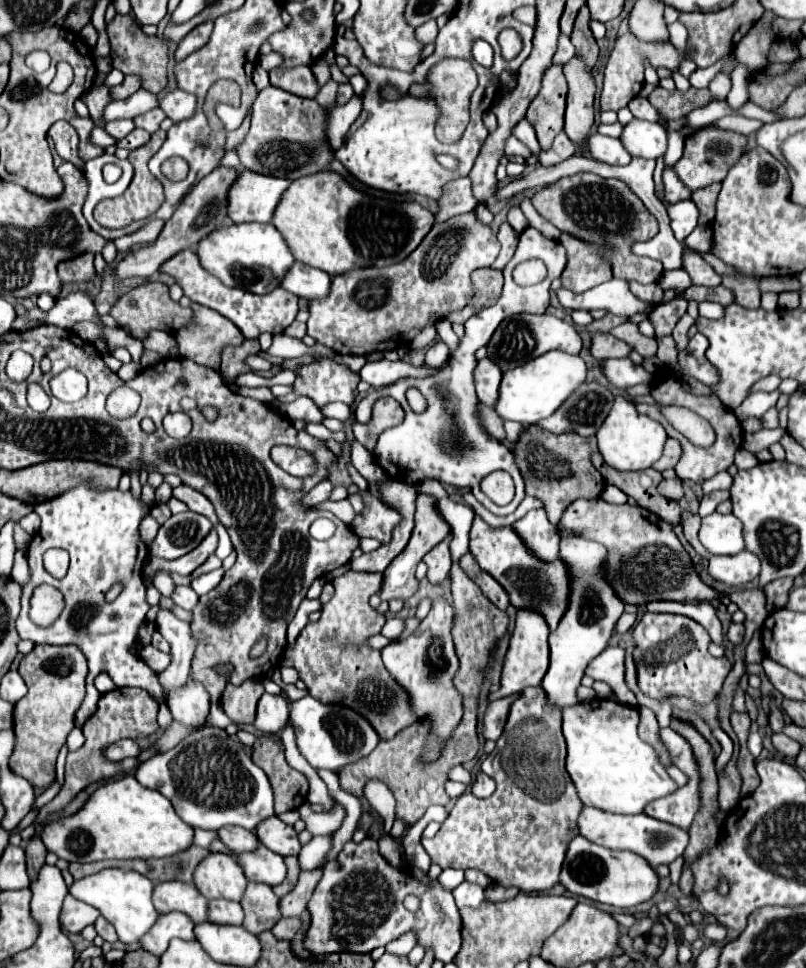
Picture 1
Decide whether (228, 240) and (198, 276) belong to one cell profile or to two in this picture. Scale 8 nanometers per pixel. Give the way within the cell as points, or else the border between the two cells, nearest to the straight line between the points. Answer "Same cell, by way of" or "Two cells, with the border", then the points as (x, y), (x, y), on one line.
Two cells, with the border (195, 250), (200, 258), (202, 267), (212, 275), (215, 275), (228, 287), (235, 287), (264, 296), (274, 291), (276, 287), (281, 286)

